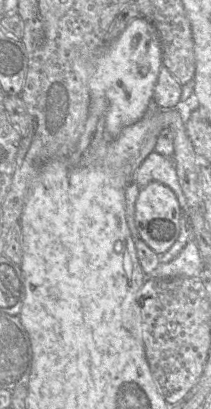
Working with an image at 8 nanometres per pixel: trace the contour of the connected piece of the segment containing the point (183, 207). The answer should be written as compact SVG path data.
M153 150L134 171L132 181L139 187L143 187L151 181L166 185L176 195L180 207L180 216L183 216L182 220L184 220L185 214L188 214L189 217L189 206L179 185L171 158L164 157Z

